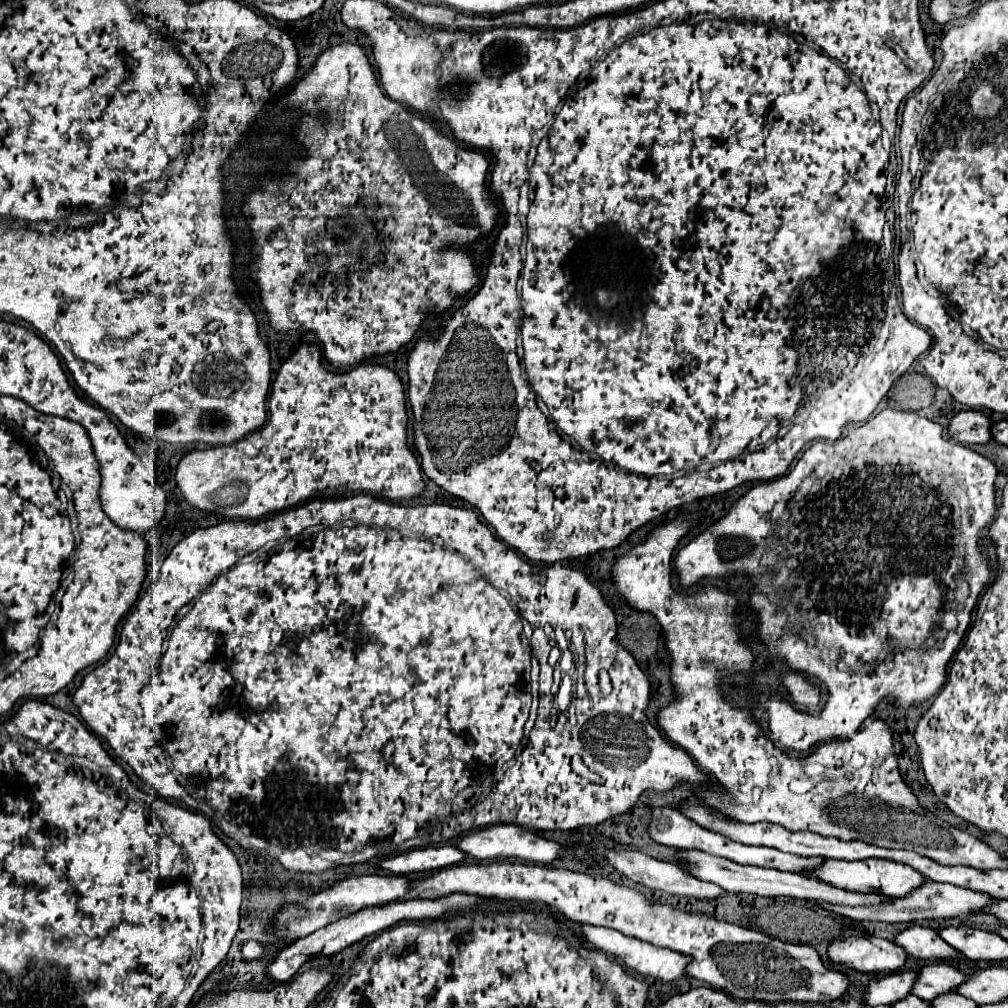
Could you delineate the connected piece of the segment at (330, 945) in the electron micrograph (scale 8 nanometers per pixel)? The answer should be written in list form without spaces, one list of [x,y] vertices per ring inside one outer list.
[[[445,896],[443,900],[433,900],[433,902],[411,900],[411,904],[395,904],[395,902],[391,902],[391,904],[381,906],[381,908],[377,908],[377,906],[363,908],[363,910],[353,912],[353,914],[349,914],[349,916],[345,916],[345,918],[339,918],[337,922],[327,924],[327,926],[315,930],[311,936],[305,936],[305,938],[297,940],[295,944],[287,946],[287,948],[269,964],[269,968],[265,970],[265,976],[267,976],[269,980],[275,980],[275,982],[287,982],[287,980],[291,980],[291,978],[299,972],[299,968],[301,968],[309,958],[313,958],[313,956],[333,956],[333,954],[341,952],[343,948],[347,948],[347,946],[351,946],[351,944],[355,944],[355,942],[359,942],[359,940],[363,940],[363,938],[367,938],[367,936],[371,936],[371,934],[375,934],[375,932],[383,932],[383,930],[391,928],[393,924],[401,922],[401,920],[443,918],[449,910],[473,908],[473,906],[479,904],[479,902],[483,902],[483,900],[479,900],[477,896]]]

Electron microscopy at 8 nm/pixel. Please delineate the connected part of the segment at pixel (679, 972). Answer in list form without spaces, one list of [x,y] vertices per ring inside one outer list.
[[[587,924],[581,926],[581,934],[583,938],[597,950],[603,950],[607,954],[613,954],[617,958],[621,958],[625,962],[627,968],[643,974],[643,976],[653,976],[657,980],[663,980],[663,982],[673,982],[677,978],[683,976],[683,968],[687,966],[687,956],[679,956],[677,952],[673,950],[667,950],[667,948],[657,948],[657,946],[651,946],[647,942],[641,942],[641,940],[635,940],[635,938],[629,938],[629,936],[623,936],[621,932],[615,932],[611,928],[589,928]]]

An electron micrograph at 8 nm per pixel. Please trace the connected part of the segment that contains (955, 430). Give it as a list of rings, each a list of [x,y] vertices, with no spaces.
[[[975,410],[959,412],[951,418],[947,436],[961,444],[985,444],[991,440],[991,420]]]

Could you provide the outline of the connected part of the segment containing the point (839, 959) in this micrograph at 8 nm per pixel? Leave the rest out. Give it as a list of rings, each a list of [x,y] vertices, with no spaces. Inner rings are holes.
[[[877,936],[863,938],[835,938],[827,948],[831,964],[841,964],[857,972],[895,972],[905,964],[907,954],[903,948]]]

